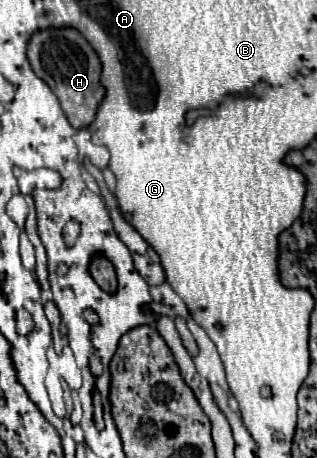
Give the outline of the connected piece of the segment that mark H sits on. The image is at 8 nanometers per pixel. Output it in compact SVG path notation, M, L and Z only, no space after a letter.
M75 28L39 30L29 42L27 58L31 58L33 72L59 98L71 126L77 130L89 126L97 116L101 100L105 98L105 88L101 84L101 62L91 44Z

